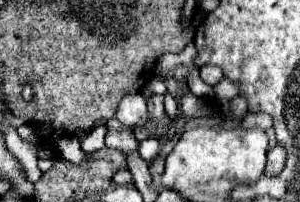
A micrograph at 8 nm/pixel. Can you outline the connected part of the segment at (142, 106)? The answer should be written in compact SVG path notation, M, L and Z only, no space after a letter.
M130 93L126 95L114 115L122 125L126 127L134 127L140 123L146 123L148 119L148 111L146 111L146 99L140 93Z

